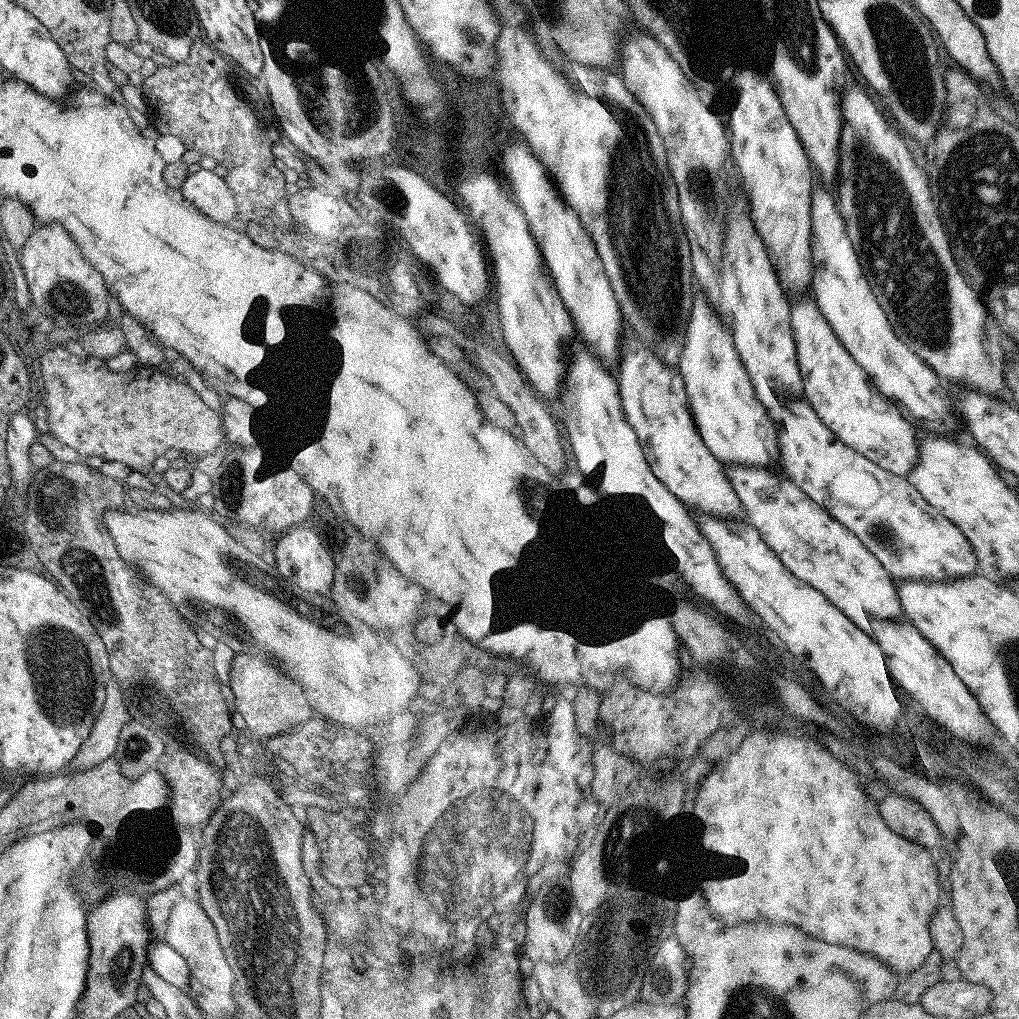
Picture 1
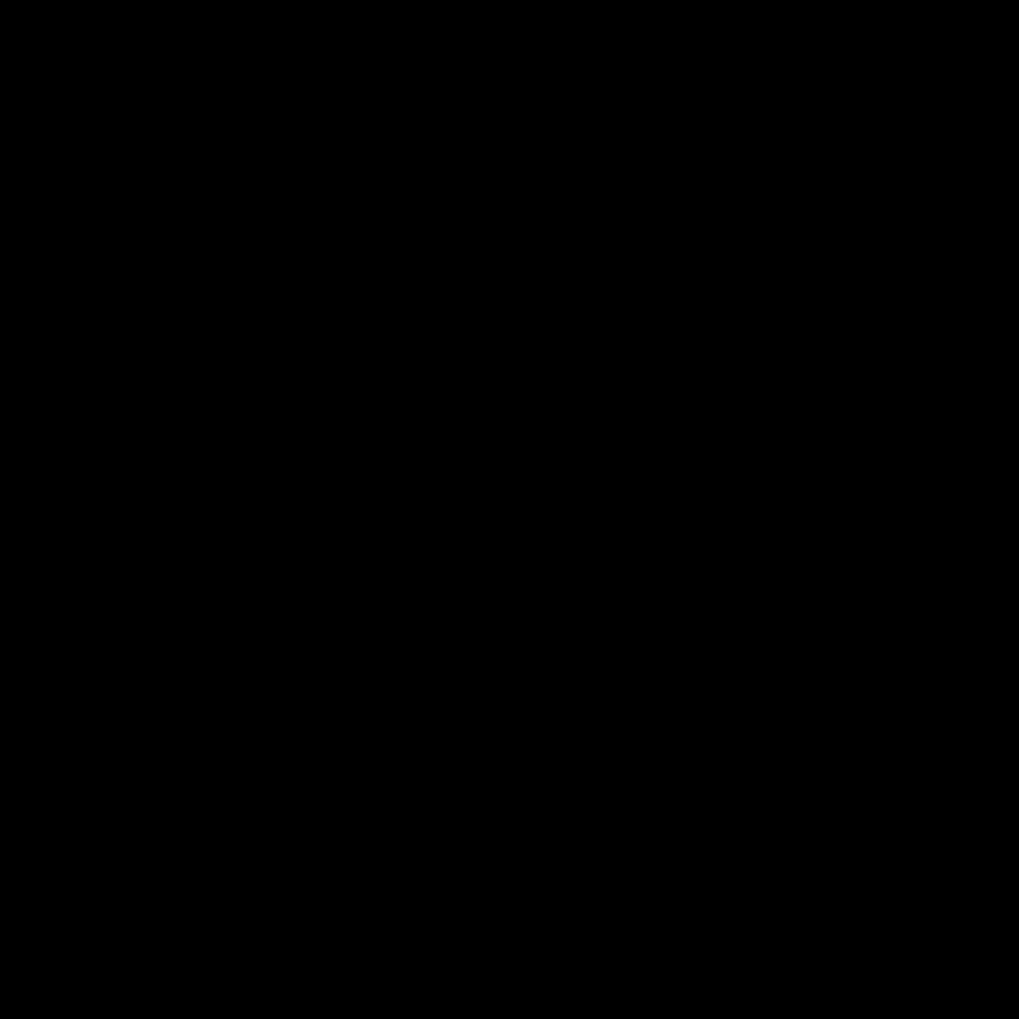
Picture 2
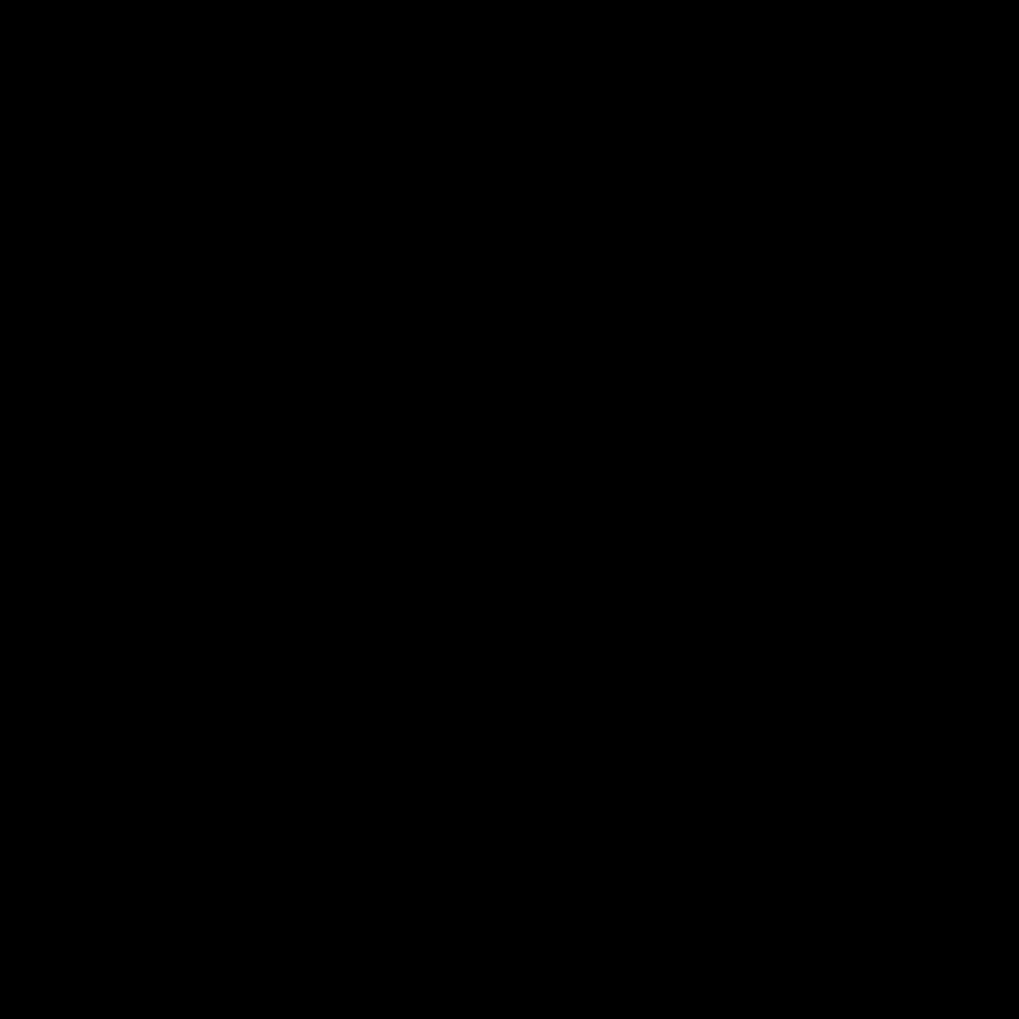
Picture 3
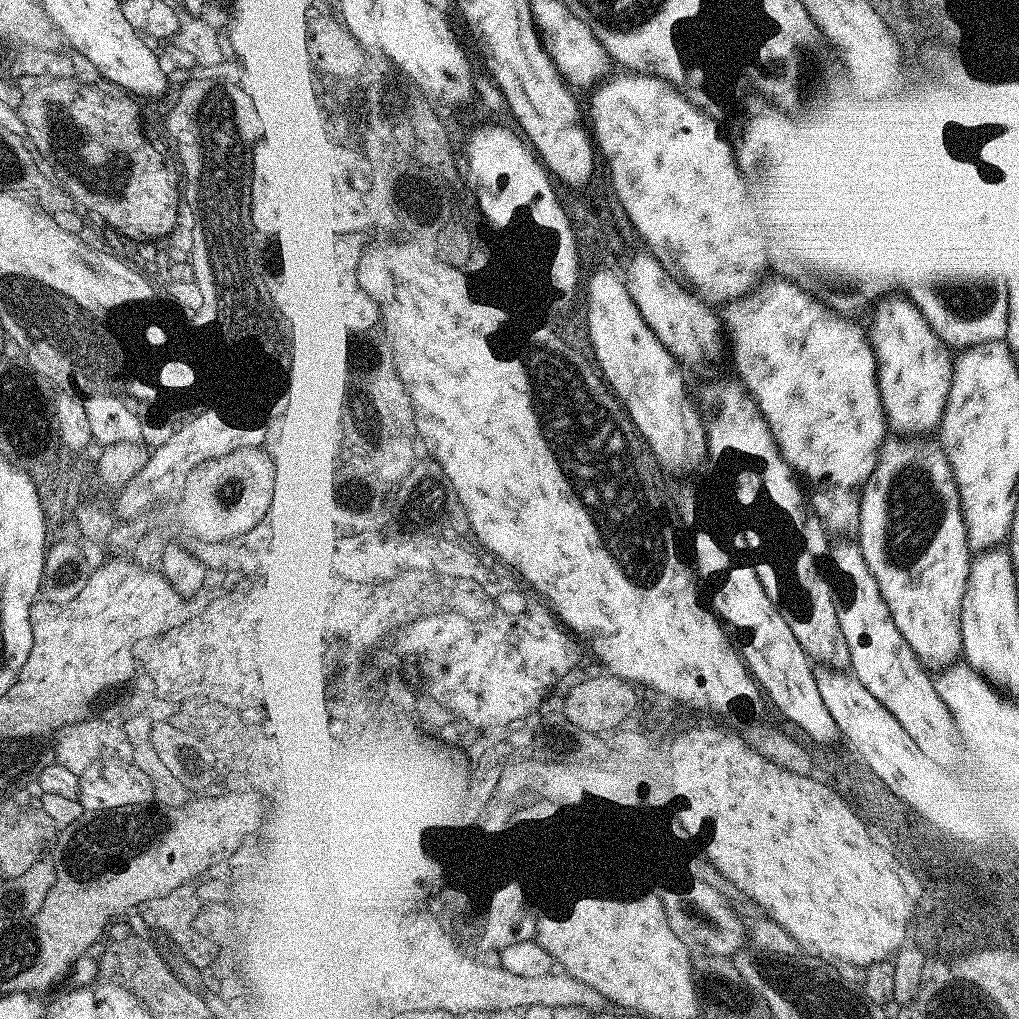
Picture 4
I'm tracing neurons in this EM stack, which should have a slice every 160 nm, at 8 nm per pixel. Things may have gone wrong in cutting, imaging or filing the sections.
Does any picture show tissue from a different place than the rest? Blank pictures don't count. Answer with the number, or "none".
none

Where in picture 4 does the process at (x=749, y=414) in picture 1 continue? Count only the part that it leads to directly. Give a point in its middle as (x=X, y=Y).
(x=815, y=378)

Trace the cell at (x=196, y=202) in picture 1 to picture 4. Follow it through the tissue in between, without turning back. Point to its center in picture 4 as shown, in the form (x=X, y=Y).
(x=146, y=14)

